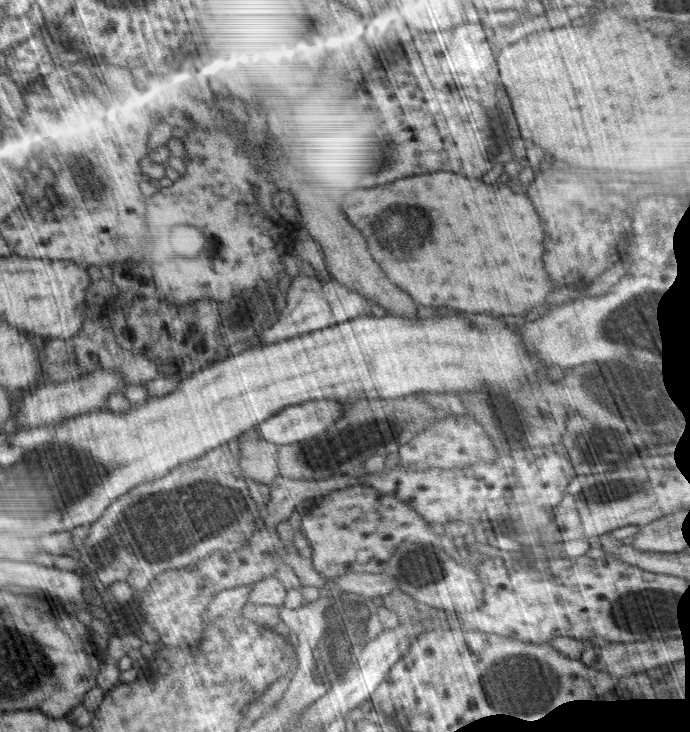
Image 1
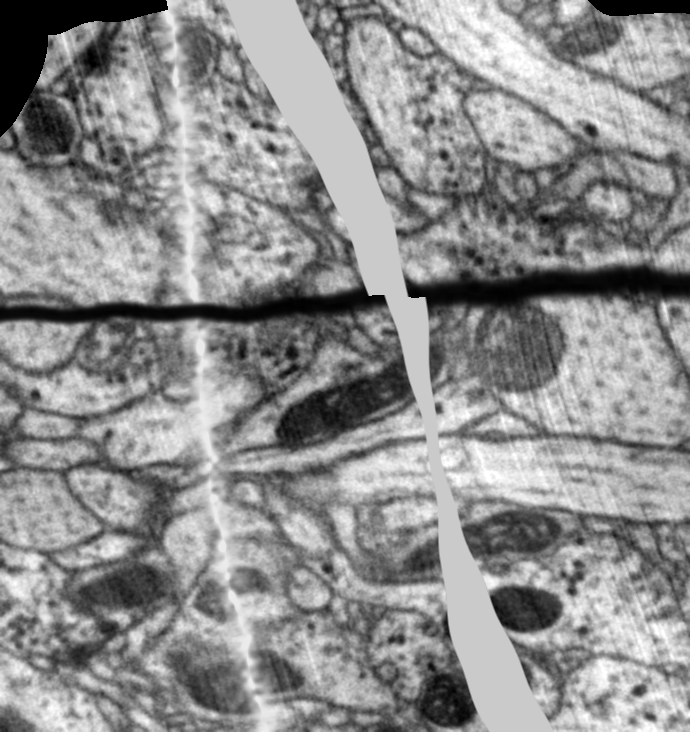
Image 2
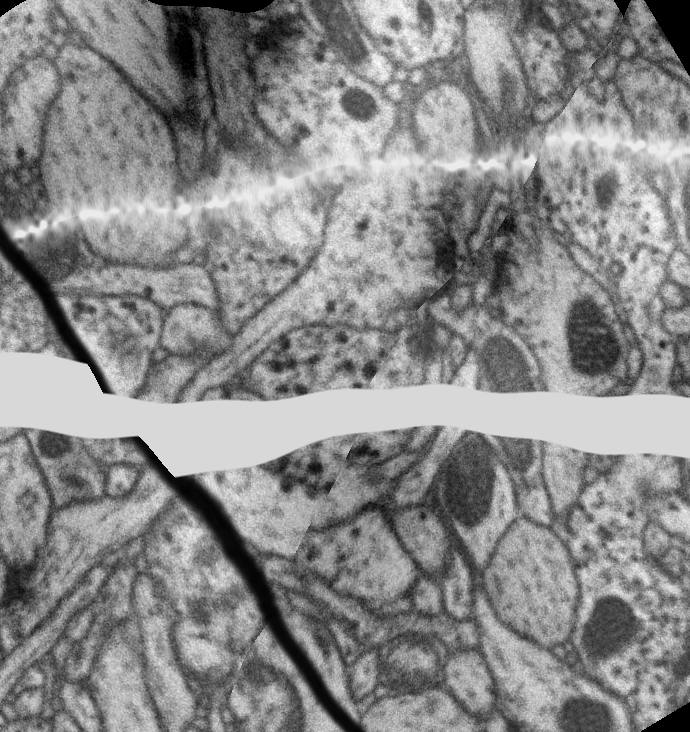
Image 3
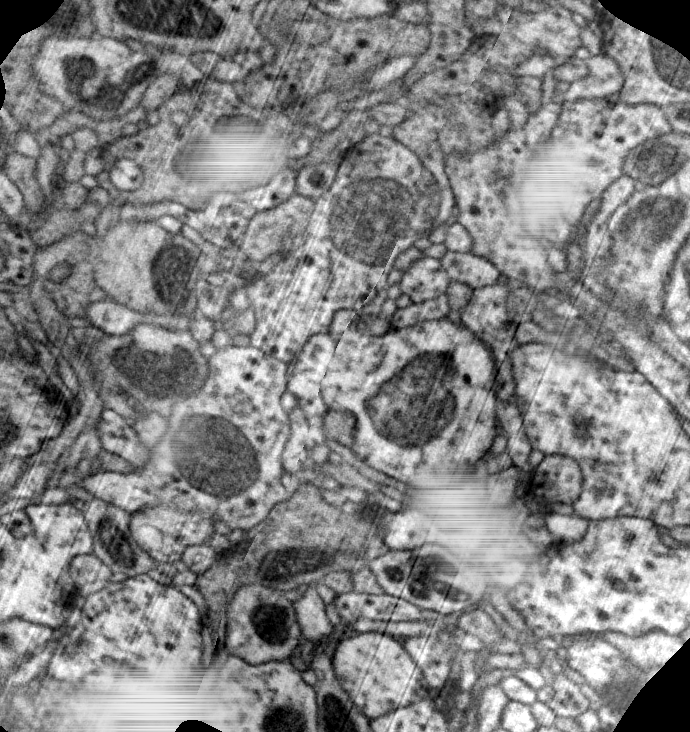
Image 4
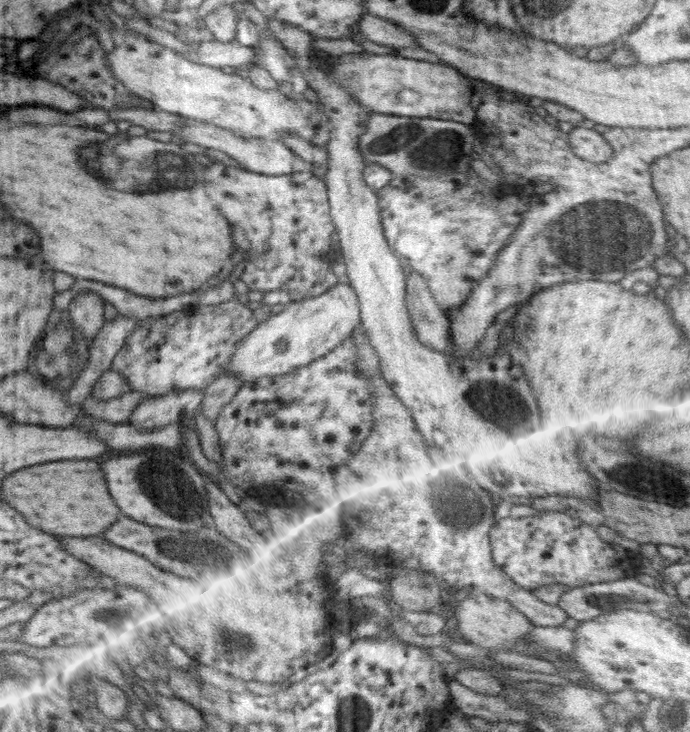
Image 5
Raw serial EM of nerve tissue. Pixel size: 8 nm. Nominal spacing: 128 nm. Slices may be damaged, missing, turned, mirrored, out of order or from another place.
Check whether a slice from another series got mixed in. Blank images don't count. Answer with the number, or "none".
4

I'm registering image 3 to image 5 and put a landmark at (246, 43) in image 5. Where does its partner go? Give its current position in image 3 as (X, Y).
(43, 667)

